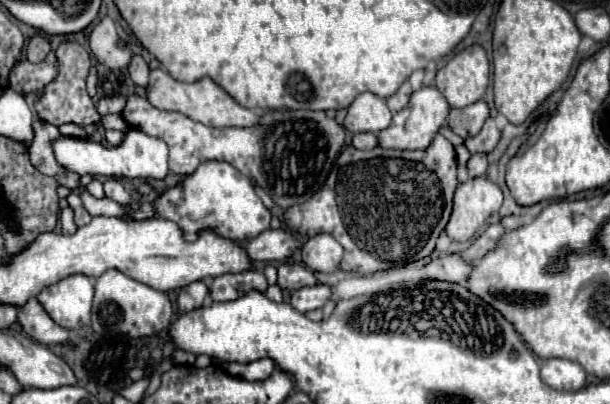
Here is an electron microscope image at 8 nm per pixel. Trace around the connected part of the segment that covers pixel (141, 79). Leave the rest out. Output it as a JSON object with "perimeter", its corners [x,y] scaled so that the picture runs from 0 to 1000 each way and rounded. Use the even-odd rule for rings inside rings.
{"perimeter":[[[223,134],[223,139],[213,144],[210,183],[213,183],[213,193],[220,198],[220,208],[226,208],[226,213],[239,213],[239,208],[243,208],[243,183],[246,183],[246,173],[243,173],[243,158],[236,153],[236,144],[233,144],[230,134]]]}

